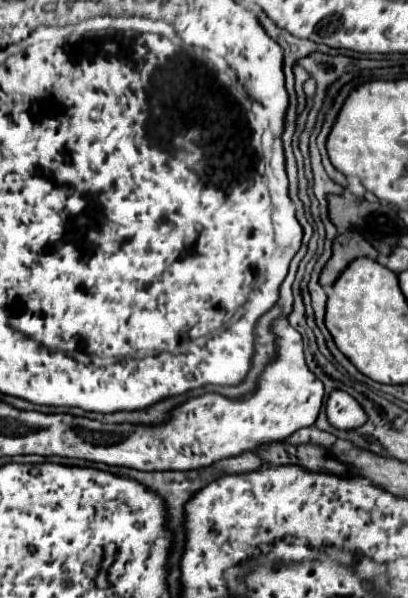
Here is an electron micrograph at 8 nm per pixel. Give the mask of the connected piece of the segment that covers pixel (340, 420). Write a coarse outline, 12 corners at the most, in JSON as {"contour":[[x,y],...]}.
{"contour":[[343,390],[328,396],[326,416],[338,430],[368,420],[358,400]]}

